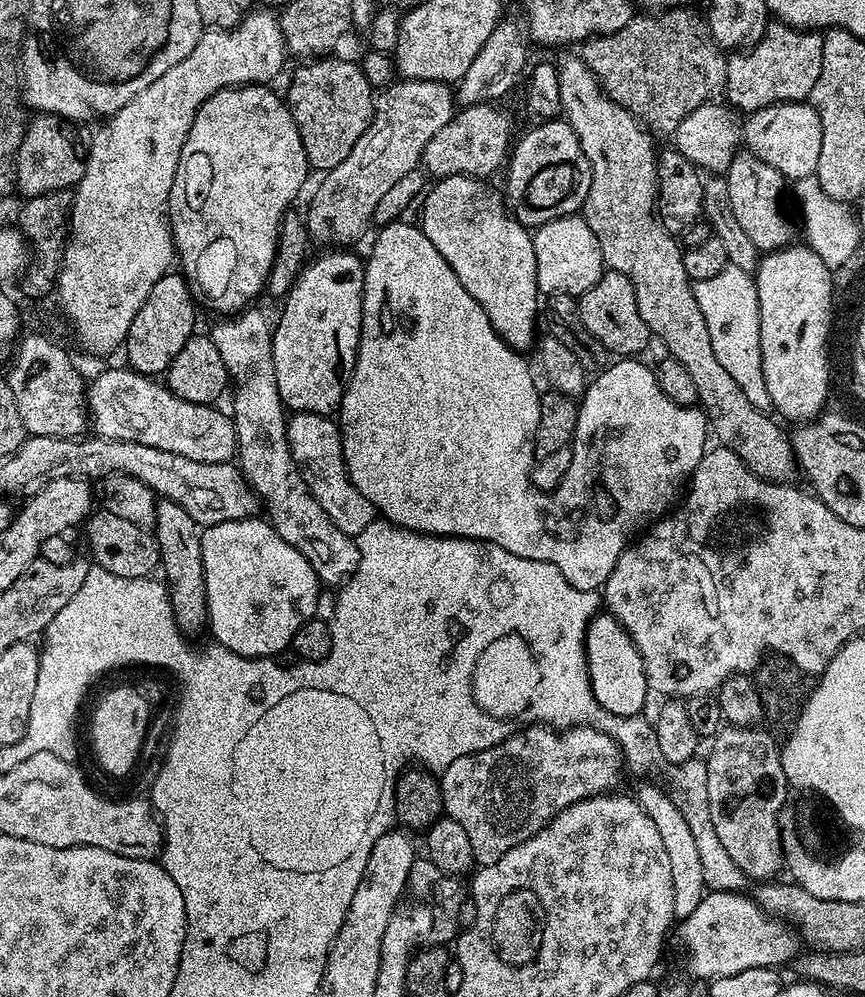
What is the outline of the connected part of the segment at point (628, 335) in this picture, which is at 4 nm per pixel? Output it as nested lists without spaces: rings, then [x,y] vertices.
[[[606,270],[590,290],[578,297],[582,326],[602,342],[605,353],[616,358],[636,358],[650,341],[650,333],[646,322],[642,322],[642,314],[638,314],[638,298],[634,298],[634,286],[626,274],[618,274]]]

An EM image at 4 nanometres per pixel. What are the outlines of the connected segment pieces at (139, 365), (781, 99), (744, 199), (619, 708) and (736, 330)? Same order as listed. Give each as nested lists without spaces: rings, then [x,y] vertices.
[[[169,274],[158,278],[158,282],[154,282],[154,290],[150,290],[150,298],[146,298],[142,310],[134,314],[134,322],[130,322],[128,337],[122,345],[122,352],[128,355],[127,367],[153,378],[167,373],[178,350],[182,350],[197,331],[195,307],[192,290],[183,275]]]
[[[769,23],[768,31],[754,47],[733,51],[728,56],[724,87],[727,103],[741,113],[751,114],[766,106],[807,101],[814,90],[814,82],[818,82],[818,74],[822,74],[823,45],[824,37],[819,31]]]
[[[740,150],[730,162],[726,179],[730,190],[730,206],[734,209],[742,230],[746,230],[750,242],[754,242],[754,246],[764,254],[789,247],[793,243],[792,224],[780,205],[786,187],[784,176],[778,174],[774,166],[762,162],[762,158],[758,158],[753,152]]]
[[[597,614],[588,624],[584,643],[592,693],[605,710],[615,716],[638,716],[650,697],[642,658],[630,634],[610,614]]]
[[[726,267],[714,278],[695,281],[696,301],[702,306],[702,314],[710,326],[710,338],[718,362],[726,366],[730,378],[742,386],[742,394],[758,409],[772,408],[770,390],[766,390],[766,378],[762,374],[762,350],[760,349],[760,311],[755,279],[749,273],[734,267]]]

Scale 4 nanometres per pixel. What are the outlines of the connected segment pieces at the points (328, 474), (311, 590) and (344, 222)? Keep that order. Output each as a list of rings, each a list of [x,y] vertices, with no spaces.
[[[298,412],[288,420],[288,441],[294,462],[299,466],[308,489],[318,498],[322,510],[330,514],[330,522],[342,534],[356,537],[378,519],[376,507],[356,489],[344,465],[344,447],[340,425],[331,415],[319,416],[313,412]]]
[[[264,518],[209,524],[201,531],[200,545],[208,607],[206,628],[212,631],[211,639],[239,656],[279,657],[279,652],[291,645],[301,626],[317,615],[322,585],[314,574],[314,566],[310,566],[304,555],[282,539]]]
[[[401,79],[383,89],[376,96],[376,116],[370,122],[366,134],[354,142],[354,150],[346,154],[343,162],[338,162],[330,171],[323,173],[320,185],[316,188],[316,193],[312,196],[312,205],[306,211],[306,223],[308,235],[313,241],[320,244],[328,244],[331,240],[341,240],[341,245],[352,246],[355,240],[360,240],[364,236],[364,231],[372,224],[374,206],[378,206],[378,201],[392,189],[394,182],[398,178],[403,178],[405,174],[410,174],[424,159],[426,142],[442,130],[452,121],[454,115],[454,92],[447,83],[438,81],[420,81]]]

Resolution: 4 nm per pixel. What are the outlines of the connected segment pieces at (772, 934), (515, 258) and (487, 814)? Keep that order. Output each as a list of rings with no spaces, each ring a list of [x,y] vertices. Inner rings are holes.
[[[709,891],[708,896],[704,896],[700,901],[697,902],[696,905],[692,908],[692,913],[689,914],[688,917],[685,918],[684,921],[681,919],[678,924],[678,932],[680,928],[680,940],[684,943],[684,952],[688,955],[688,972],[690,974],[689,977],[695,978],[697,980],[706,980],[713,981],[717,976],[729,976],[730,974],[742,974],[742,970],[750,970],[751,968],[775,968],[779,969],[781,967],[780,964],[784,964],[787,962],[795,961],[798,956],[800,956],[802,952],[802,941],[796,931],[795,928],[792,927],[791,924],[778,920],[776,917],[771,916],[768,912],[765,912],[763,908],[760,907],[759,904],[756,903],[755,900],[752,899],[751,895],[745,894],[743,891],[739,892],[714,892]]]
[[[441,176],[436,184],[427,189],[422,197],[424,213],[418,219],[419,227],[424,229],[426,238],[434,242],[434,250],[446,258],[450,270],[458,274],[458,282],[470,290],[474,298],[486,310],[490,326],[510,347],[525,350],[537,343],[536,315],[542,312],[542,293],[536,281],[534,262],[533,233],[514,219],[506,207],[506,201],[499,191],[488,185],[489,181],[475,176]]]
[[[528,726],[517,731],[509,740],[490,746],[462,758],[454,758],[446,770],[439,773],[442,802],[446,815],[470,838],[470,850],[474,850],[476,864],[496,864],[506,850],[514,850],[522,842],[538,834],[562,810],[587,796],[598,796],[616,790],[620,784],[620,771],[625,771],[624,753],[605,732],[597,728],[581,726],[559,732],[547,726]]]

